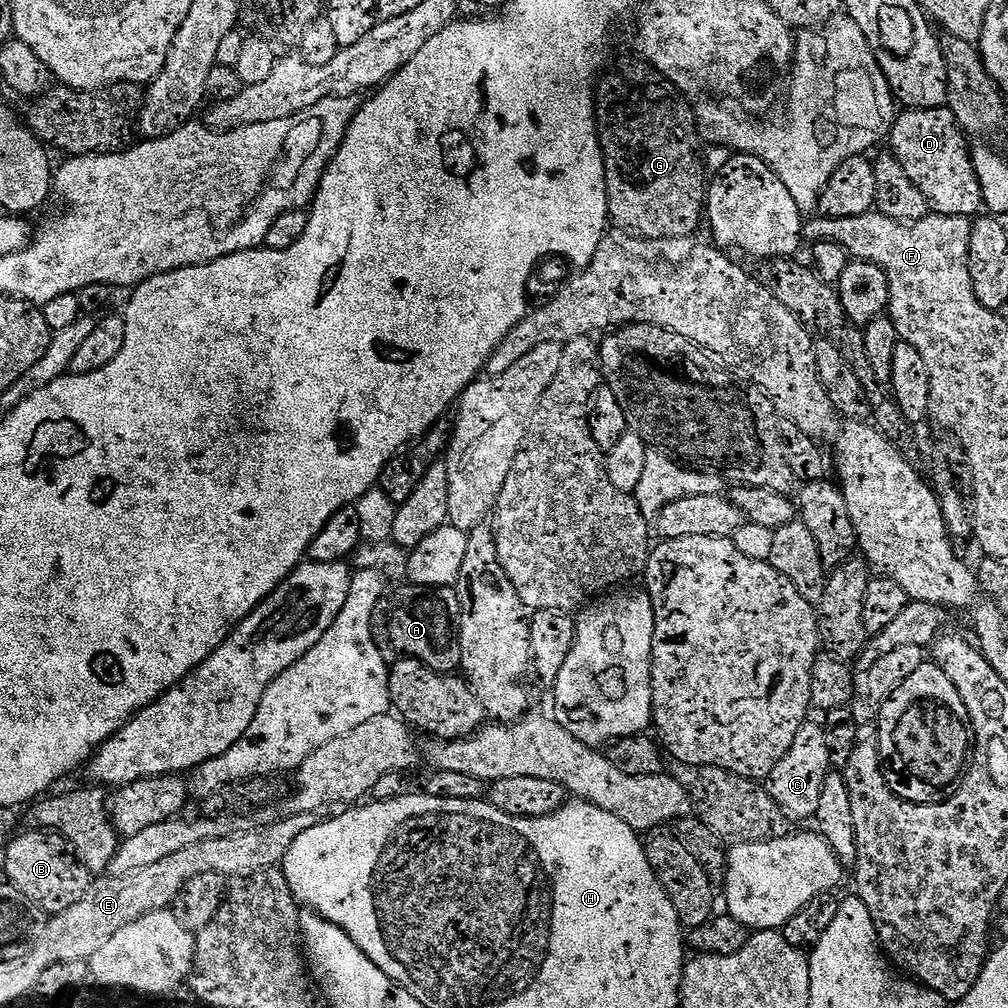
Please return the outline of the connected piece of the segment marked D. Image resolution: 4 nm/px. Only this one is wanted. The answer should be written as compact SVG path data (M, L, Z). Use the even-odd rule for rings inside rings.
M947 106L901 111L890 129L891 140L891 151L902 162L902 170L906 170L910 182L926 194L933 213L972 218L981 211L980 207L985 207L974 152L968 149L969 137Z

